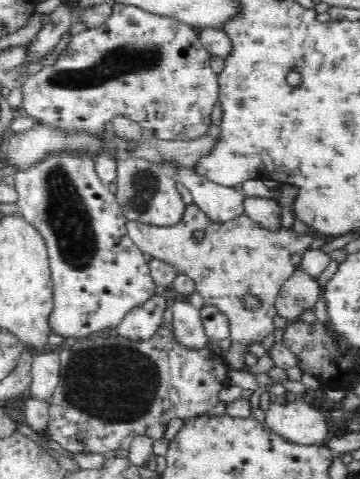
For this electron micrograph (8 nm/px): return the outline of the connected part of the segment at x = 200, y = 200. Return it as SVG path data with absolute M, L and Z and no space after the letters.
M187 166L174 173L173 177L190 190L193 202L212 221L227 222L244 213L244 202L248 196L243 190L217 184Z

